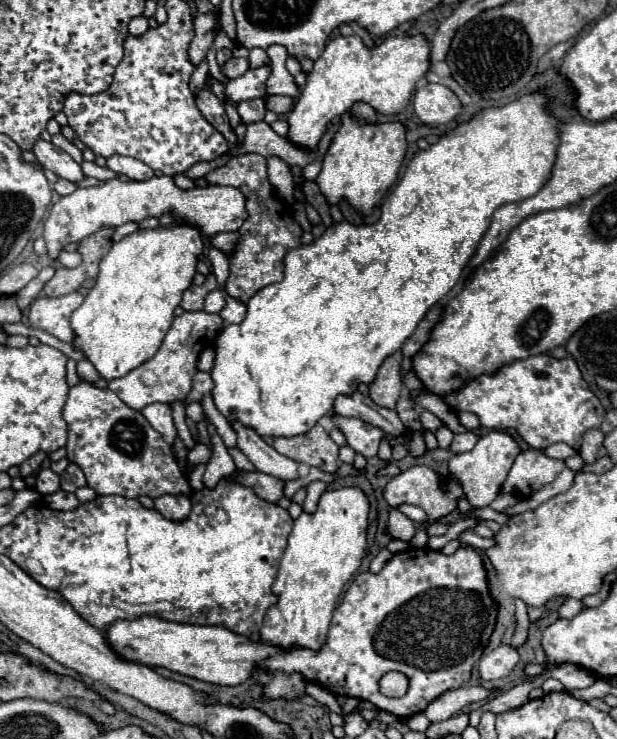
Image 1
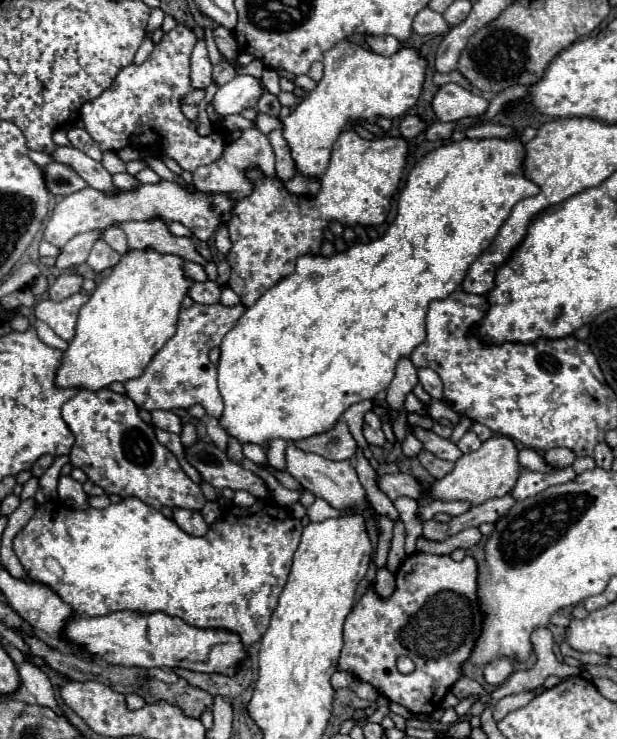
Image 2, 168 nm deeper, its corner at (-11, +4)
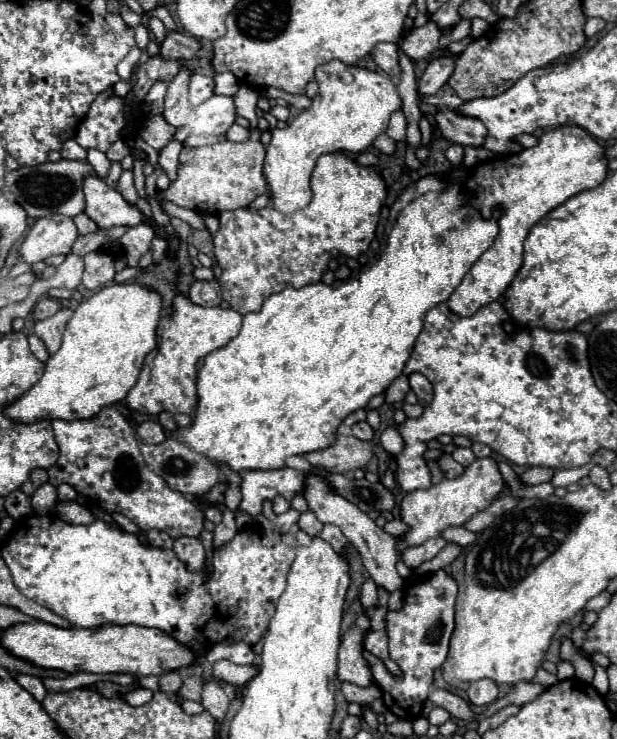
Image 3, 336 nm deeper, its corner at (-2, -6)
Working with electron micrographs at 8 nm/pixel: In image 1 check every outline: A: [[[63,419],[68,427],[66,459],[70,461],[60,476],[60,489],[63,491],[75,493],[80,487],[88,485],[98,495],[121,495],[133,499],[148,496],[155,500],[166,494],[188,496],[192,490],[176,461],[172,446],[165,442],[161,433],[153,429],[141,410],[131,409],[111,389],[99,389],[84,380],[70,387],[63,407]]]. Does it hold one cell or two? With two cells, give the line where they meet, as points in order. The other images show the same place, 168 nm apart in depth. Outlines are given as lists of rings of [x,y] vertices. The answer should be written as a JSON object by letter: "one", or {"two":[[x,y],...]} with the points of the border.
{"A":{"two":[[69,462],[74,462],[82,470],[87,484]]}}

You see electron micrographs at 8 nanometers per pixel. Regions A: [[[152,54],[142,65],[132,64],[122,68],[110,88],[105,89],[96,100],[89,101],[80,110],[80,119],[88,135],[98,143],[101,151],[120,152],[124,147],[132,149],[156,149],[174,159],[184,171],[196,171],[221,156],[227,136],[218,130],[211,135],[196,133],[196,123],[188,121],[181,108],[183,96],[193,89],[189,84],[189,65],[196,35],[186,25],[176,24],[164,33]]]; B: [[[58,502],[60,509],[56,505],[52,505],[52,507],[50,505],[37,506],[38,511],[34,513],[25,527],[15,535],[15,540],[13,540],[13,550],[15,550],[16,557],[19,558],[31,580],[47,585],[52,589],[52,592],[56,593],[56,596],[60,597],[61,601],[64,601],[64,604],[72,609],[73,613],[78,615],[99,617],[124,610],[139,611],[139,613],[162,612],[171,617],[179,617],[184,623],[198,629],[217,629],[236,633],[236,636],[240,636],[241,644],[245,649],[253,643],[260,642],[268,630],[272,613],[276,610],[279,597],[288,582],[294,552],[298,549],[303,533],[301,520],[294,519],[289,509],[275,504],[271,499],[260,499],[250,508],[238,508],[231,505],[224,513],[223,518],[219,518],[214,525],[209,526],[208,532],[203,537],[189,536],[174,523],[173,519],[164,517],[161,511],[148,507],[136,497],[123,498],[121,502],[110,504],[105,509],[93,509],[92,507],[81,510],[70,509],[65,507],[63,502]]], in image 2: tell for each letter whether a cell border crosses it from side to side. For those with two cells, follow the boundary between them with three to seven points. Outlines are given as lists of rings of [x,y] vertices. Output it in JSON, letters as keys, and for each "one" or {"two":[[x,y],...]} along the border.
{"A":"one","B":"one"}

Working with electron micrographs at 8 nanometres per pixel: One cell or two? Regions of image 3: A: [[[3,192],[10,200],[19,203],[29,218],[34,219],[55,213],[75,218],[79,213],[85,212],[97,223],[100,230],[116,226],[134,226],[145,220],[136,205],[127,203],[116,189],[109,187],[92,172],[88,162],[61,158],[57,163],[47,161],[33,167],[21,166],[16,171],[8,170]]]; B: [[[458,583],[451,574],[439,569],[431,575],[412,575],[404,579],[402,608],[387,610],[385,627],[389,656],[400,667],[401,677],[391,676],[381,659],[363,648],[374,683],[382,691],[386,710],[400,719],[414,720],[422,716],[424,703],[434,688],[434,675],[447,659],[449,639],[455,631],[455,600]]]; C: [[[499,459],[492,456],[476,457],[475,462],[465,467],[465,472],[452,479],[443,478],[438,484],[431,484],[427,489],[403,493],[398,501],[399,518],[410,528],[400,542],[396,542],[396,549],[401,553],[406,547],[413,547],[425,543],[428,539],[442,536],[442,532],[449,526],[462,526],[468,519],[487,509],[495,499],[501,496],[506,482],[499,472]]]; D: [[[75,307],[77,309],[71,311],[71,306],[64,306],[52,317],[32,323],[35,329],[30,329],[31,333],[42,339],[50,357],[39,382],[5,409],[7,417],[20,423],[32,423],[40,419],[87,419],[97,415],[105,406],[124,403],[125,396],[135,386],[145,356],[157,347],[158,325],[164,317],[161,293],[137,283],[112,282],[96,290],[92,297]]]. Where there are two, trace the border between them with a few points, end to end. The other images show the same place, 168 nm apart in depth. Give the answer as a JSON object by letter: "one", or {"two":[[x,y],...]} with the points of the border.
{"A":{"two":[[92,173],[88,174],[82,181],[84,211]]},"B":"one","C":"one","D":{"two":[[74,311],[62,332],[60,345],[50,354]]}}

